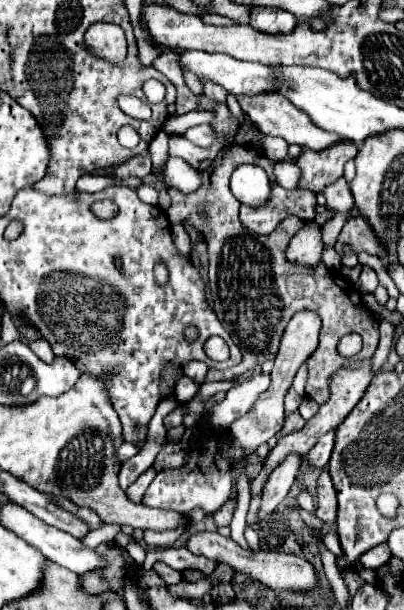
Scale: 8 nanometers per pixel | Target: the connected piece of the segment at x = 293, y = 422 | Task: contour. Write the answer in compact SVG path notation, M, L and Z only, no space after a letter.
M294 411L292 415L288 415L286 417L286 423L284 423L284 429L280 431L280 435L278 437L282 437L282 433L290 433L290 431L296 431L296 429L302 429L304 427L304 419L302 419L302 415L298 413L298 411Z

